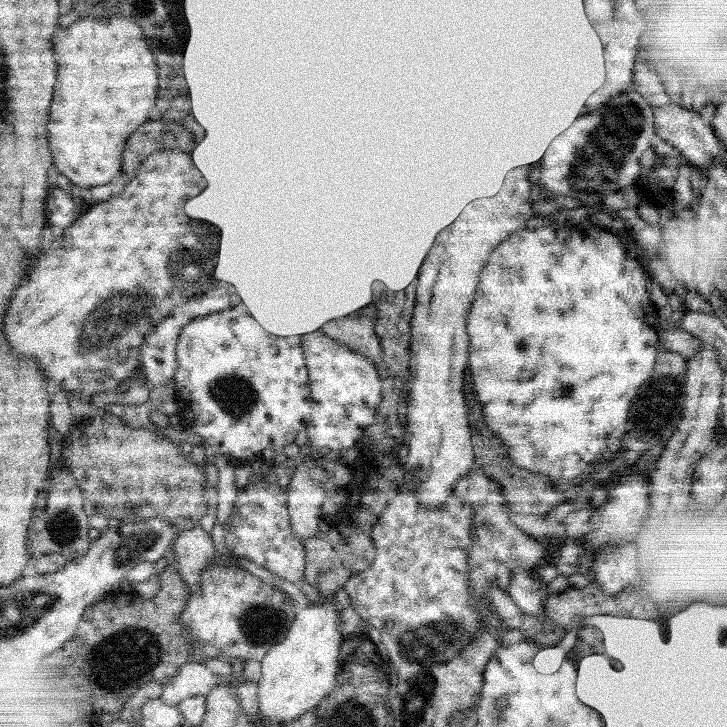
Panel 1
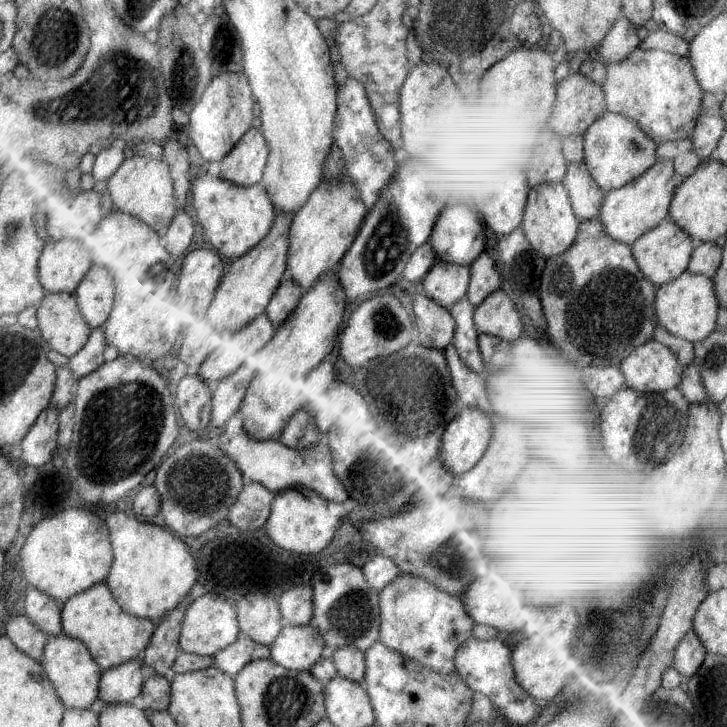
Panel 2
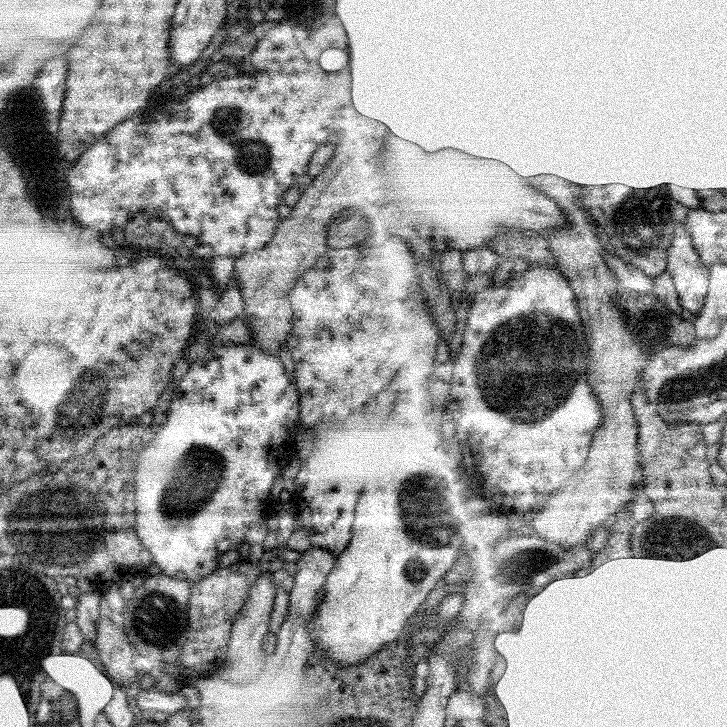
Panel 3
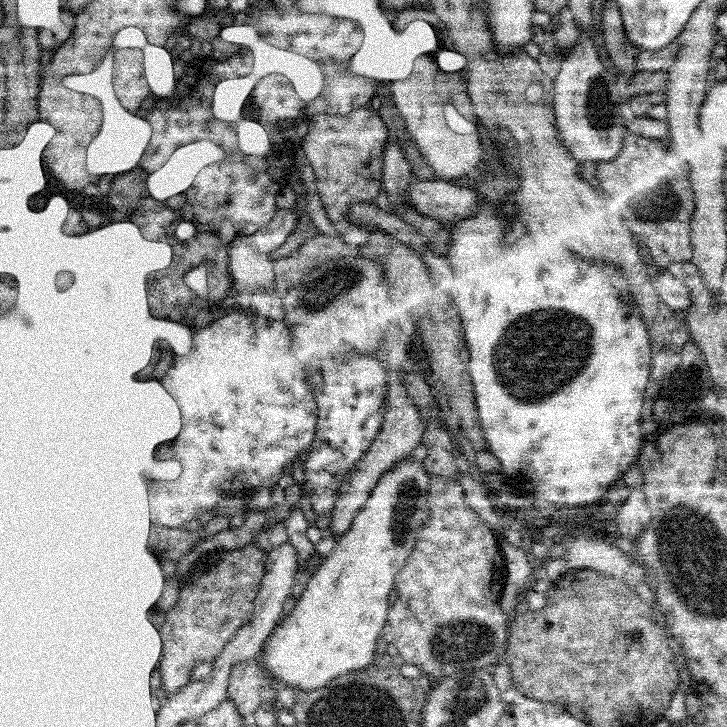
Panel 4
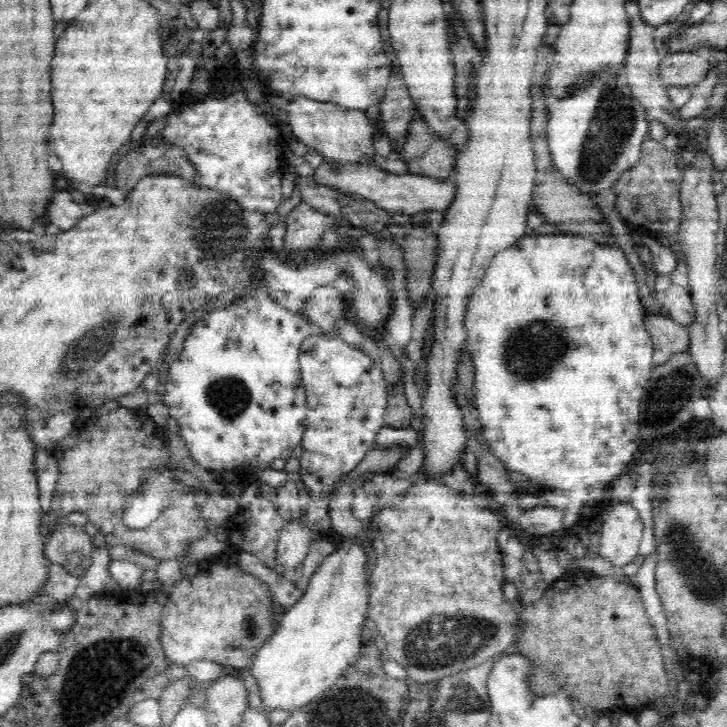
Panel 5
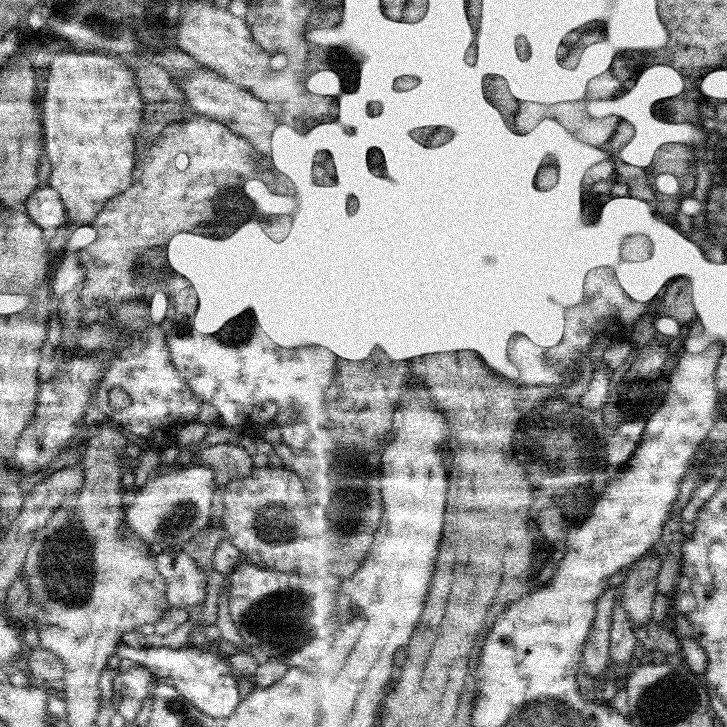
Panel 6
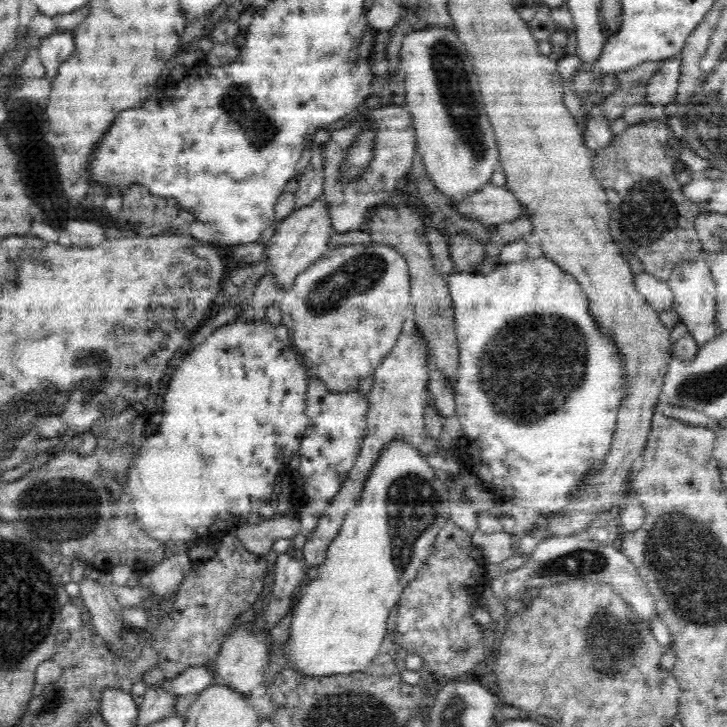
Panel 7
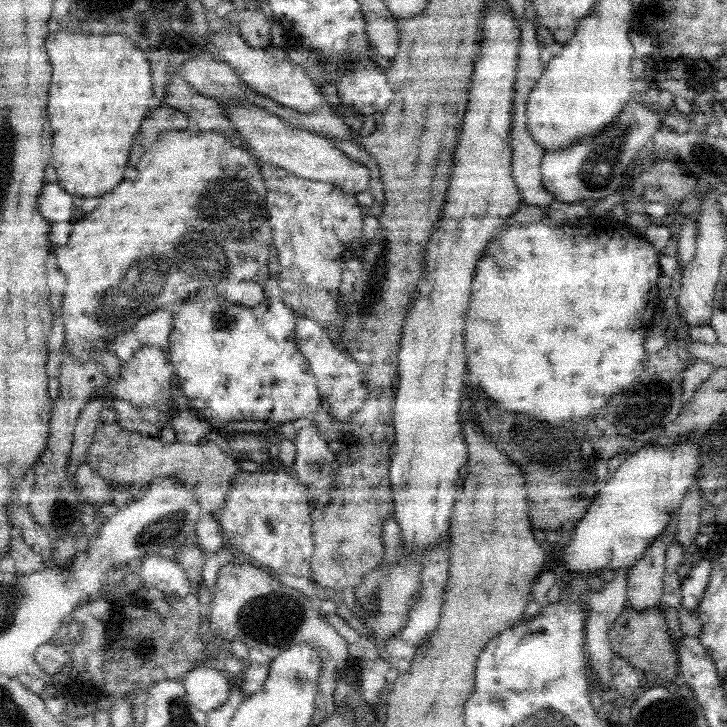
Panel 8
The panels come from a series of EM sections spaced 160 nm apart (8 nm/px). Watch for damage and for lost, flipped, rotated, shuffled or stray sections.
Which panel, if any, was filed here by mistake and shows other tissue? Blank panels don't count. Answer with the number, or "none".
2

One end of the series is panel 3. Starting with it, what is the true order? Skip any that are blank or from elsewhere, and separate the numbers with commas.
3, 7, 4, 5, 1, 8, 6

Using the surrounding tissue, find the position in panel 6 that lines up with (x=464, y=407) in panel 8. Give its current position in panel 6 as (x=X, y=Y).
(x=464, y=399)

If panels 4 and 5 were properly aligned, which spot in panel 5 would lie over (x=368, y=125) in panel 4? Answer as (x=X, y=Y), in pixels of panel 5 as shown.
(x=375, y=121)

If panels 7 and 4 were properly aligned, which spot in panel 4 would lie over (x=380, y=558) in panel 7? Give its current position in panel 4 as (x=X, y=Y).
(x=387, y=554)

